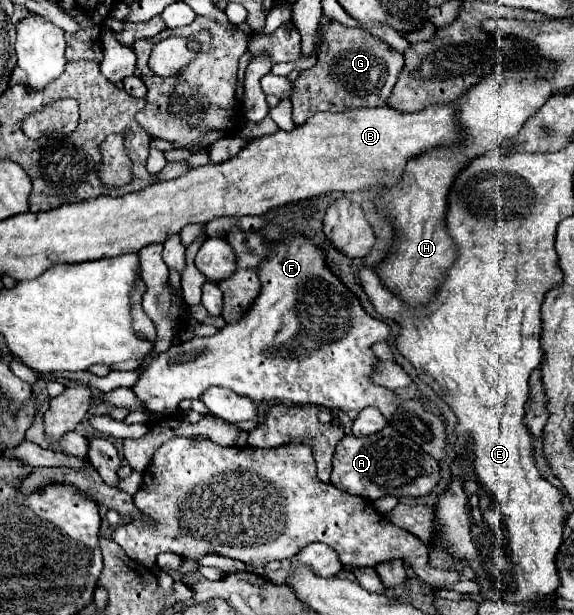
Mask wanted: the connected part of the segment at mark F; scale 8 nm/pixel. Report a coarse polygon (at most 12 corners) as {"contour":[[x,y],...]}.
{"contour":[[301,236],[259,266],[241,320],[141,368],[151,412],[223,386],[345,412],[371,382],[371,318]]}

